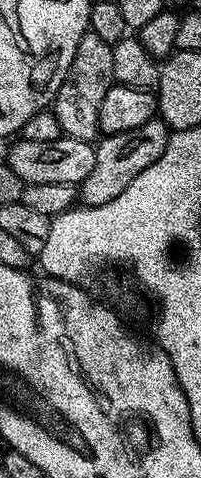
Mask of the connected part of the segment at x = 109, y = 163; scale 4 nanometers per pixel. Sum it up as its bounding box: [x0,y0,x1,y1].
[81,118,169,206]

